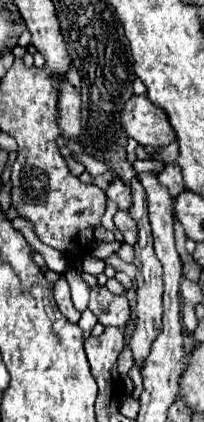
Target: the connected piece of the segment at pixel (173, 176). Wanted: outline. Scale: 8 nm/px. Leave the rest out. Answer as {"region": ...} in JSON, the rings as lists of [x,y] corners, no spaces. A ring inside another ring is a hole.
{"region":[[[169,163],[165,167],[165,171],[159,173],[159,181],[163,183],[163,187],[167,187],[167,191],[171,193],[171,199],[175,199],[181,191],[185,191],[181,169],[179,169],[177,163]]]}

